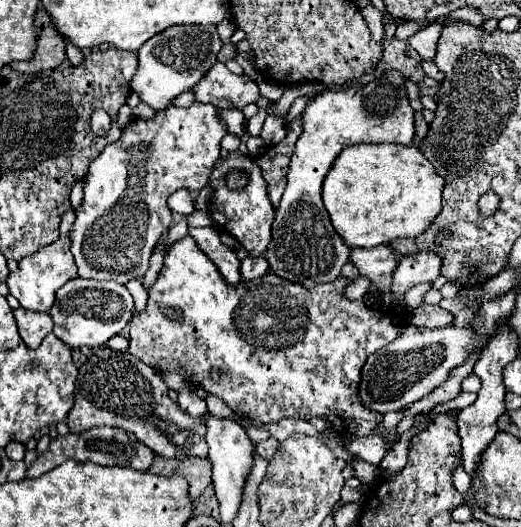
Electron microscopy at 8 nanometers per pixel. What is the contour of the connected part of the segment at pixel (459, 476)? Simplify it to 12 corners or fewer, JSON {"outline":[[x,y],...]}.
{"outline":[[462,467],[454,471],[454,487],[462,495],[472,485]]}

